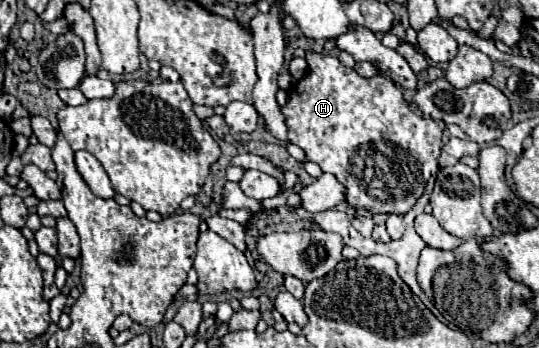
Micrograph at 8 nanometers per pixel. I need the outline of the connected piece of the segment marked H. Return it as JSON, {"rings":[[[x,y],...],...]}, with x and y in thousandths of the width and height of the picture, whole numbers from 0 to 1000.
{"rings":[[[577,144],[577,149],[570,149],[566,172],[570,172],[570,190],[573,190],[570,218],[562,218],[555,236],[547,236],[547,247],[536,259],[536,293],[521,310],[521,322],[529,333],[529,356],[536,368],[536,402],[566,431],[573,466],[588,466],[599,494],[614,494],[614,500],[625,506],[629,523],[636,523],[636,534],[644,540],[644,586],[659,592],[662,603],[685,603],[692,615],[699,615],[699,609],[711,609],[711,615],[755,615],[770,592],[770,580],[781,569],[781,557],[788,546],[788,529],[800,511],[800,500],[807,500],[814,489],[811,460],[814,460],[818,420],[822,420],[822,408],[818,408],[822,374],[803,345],[774,333],[759,310],[759,299],[751,293],[744,253],[737,253],[725,224],[718,224],[711,213],[692,218],[692,224],[673,224],[655,195],[636,190],[625,161],[614,161],[614,155],[603,155],[603,149],[581,149]]]}

